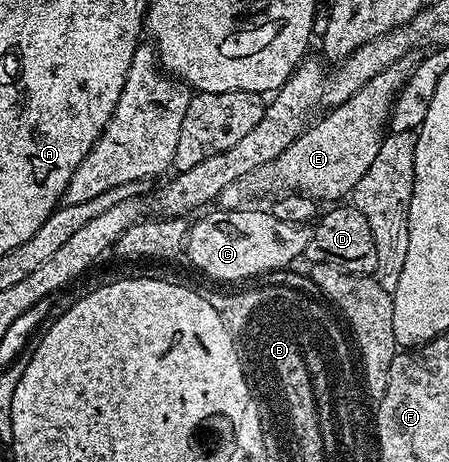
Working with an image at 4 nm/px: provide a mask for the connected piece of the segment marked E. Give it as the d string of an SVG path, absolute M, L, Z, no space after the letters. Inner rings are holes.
M414 54L406 55L401 57L401 61L389 65L389 69L377 73L377 77L373 77L373 81L365 81L365 85L361 85L361 89L357 93L353 93L353 97L349 97L349 101L345 101L339 107L331 108L318 121L312 122L307 130L297 137L297 141L293 145L289 145L289 149L285 149L285 153L281 153L281 157L277 157L269 165L265 165L260 171L255 172L254 175L225 188L219 194L218 206L224 211L234 211L240 205L246 204L243 202L254 191L286 193L292 189L303 195L312 195L317 201L324 201L323 199L346 200L343 198L346 195L348 198L354 192L357 181L361 181L361 177L365 177L369 165L373 165L374 159L377 158L377 149L381 149L385 132L389 127L391 107L395 103L395 98L399 96L399 90L403 88L405 81L413 73L416 62Z

